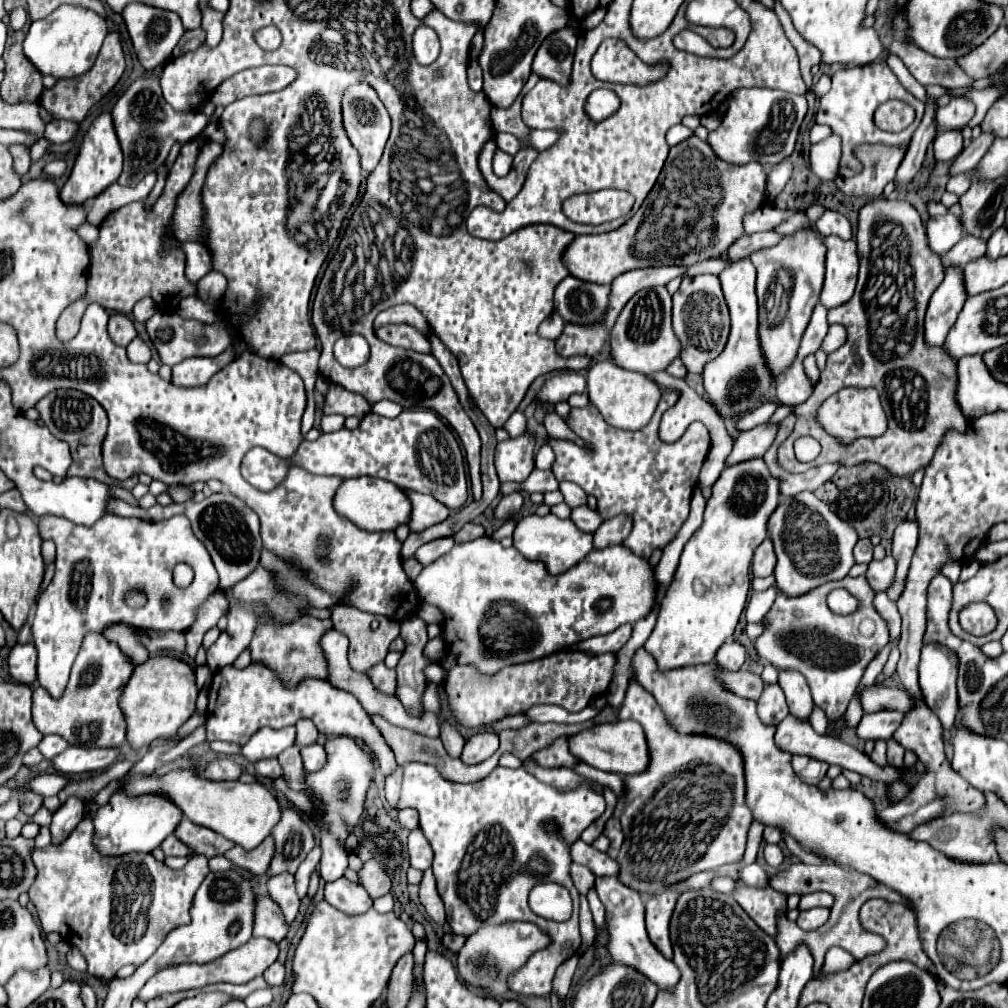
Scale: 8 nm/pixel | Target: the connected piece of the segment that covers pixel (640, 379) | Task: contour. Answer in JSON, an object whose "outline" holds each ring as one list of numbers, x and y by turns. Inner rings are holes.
{"outline":[[601,360,587,370,587,396,607,424,625,430,639,430,651,420,657,400,661,398,661,390,649,376,619,368,611,360]]}

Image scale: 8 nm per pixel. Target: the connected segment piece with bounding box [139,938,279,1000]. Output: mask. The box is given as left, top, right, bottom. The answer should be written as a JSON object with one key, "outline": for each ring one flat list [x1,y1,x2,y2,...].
{"outline":[[251,938,249,944,243,944,241,948,227,952,219,960,211,960,209,964,181,964,177,968,163,968,157,972,139,992,143,1000,151,1000,155,996,167,994,167,992,181,992,181,990,193,990,193,988,203,988,207,984,215,982,233,982,233,984,243,984,253,980,255,976,261,976,279,956,279,946,273,940,267,938]]}

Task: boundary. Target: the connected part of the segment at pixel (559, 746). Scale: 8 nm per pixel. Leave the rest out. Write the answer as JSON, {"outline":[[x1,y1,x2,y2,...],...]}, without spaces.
{"outline":[[560,736,545,749,539,750,532,758,545,768,575,768,579,764,579,758,571,754,567,736]]}

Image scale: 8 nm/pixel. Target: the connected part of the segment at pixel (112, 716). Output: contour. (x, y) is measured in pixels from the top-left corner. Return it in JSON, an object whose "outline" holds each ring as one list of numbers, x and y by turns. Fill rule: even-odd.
{"outline":[[101,634,85,636,65,692,59,698,53,698,41,686,33,690,33,722,37,724,37,730,41,734,57,734,73,746,119,748,125,742,125,720,119,708,119,694,131,672,131,660,115,642,105,640]]}

